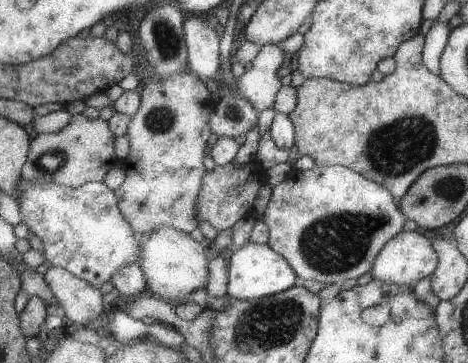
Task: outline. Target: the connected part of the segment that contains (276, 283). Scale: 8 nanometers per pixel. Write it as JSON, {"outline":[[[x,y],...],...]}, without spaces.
{"outline":[[[245,243],[228,256],[228,294],[235,300],[255,300],[290,289],[295,284],[295,270],[268,244]]]}

